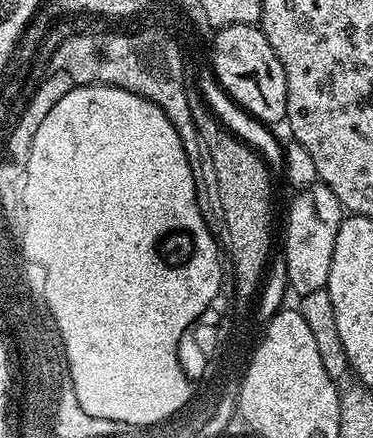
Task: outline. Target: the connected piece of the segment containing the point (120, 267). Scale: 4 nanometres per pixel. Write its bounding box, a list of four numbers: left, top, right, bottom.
[22,85,220,422]

